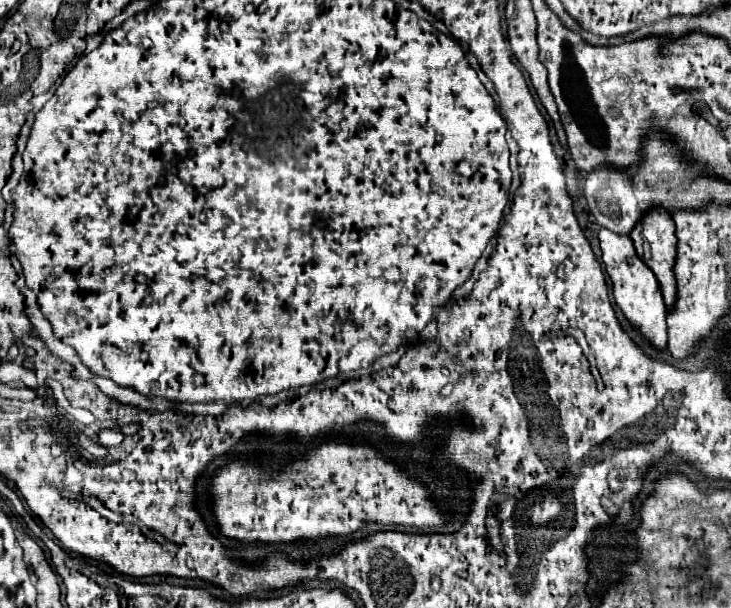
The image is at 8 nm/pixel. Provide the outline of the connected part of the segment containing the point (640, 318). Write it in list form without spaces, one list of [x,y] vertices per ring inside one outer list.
[[[606,227],[600,229],[600,249],[602,249],[602,261],[606,265],[606,271],[614,285],[614,299],[616,305],[624,311],[624,315],[630,319],[630,323],[640,329],[654,347],[664,349],[666,347],[666,305],[662,299],[662,293],[658,291],[658,281],[652,275],[650,267],[638,259],[638,253],[634,251],[634,243],[630,243],[628,235],[614,235],[614,231],[606,231]]]

